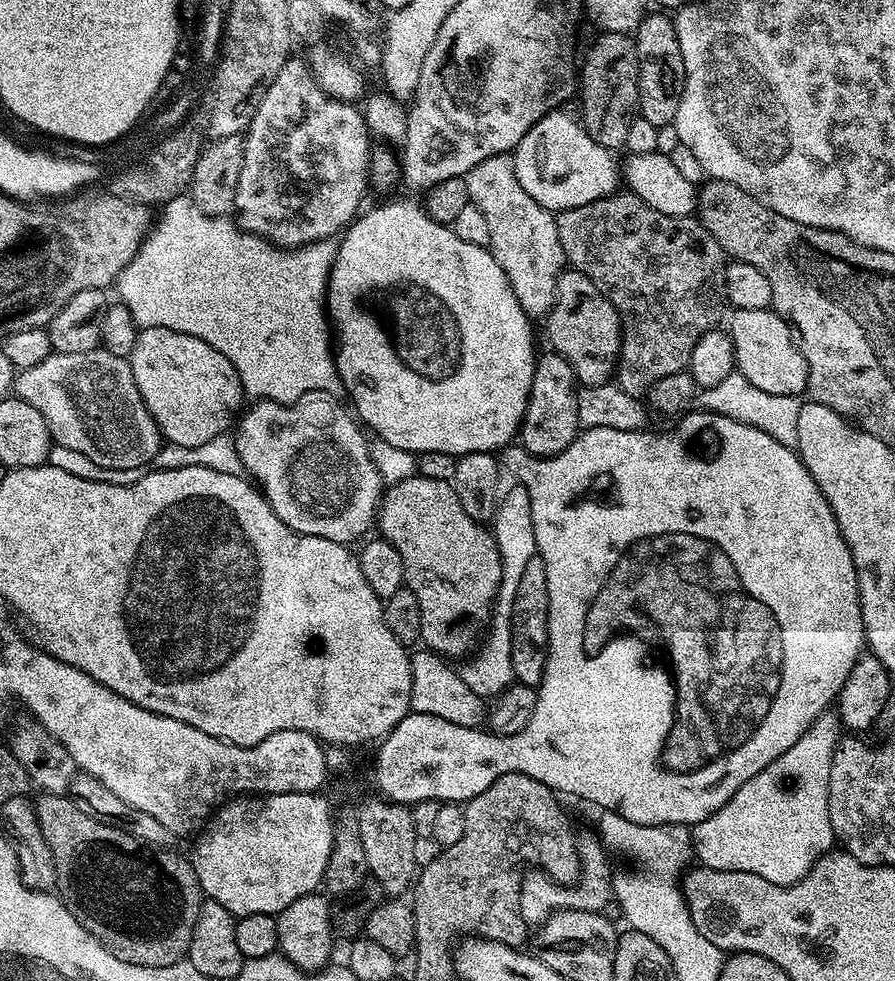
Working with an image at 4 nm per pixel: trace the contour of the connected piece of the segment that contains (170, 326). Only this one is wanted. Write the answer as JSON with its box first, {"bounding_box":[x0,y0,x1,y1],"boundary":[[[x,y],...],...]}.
{"bounding_box":[114,214,341,404],"boundary":[[[190,214],[190,220],[184,220],[184,226],[168,226],[159,228],[153,223],[152,231],[148,233],[143,244],[134,254],[134,258],[125,266],[114,285],[119,303],[125,304],[134,318],[134,322],[141,329],[146,327],[166,327],[167,330],[181,331],[208,342],[210,346],[234,364],[238,378],[244,386],[244,391],[249,397],[256,400],[273,400],[279,404],[292,404],[302,394],[307,392],[341,391],[340,375],[336,373],[336,358],[334,355],[334,336],[330,331],[330,320],[326,315],[326,301],[328,298],[328,275],[336,257],[336,244],[331,239],[315,240],[312,244],[303,244],[301,248],[282,249],[276,247],[271,240],[263,236],[255,236],[246,232],[239,223],[233,222],[228,216],[207,216],[206,214]]]}

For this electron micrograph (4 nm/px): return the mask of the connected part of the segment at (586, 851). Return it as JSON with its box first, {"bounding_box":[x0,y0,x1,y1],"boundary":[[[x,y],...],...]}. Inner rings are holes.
{"bounding_box":[520,834,614,926],"boundary":[[[593,834],[593,836],[583,836],[581,835],[578,840],[578,847],[580,849],[580,879],[575,886],[569,886],[567,884],[560,884],[556,880],[551,880],[544,872],[539,870],[528,870],[524,873],[524,881],[522,882],[522,886],[520,887],[520,909],[522,910],[522,918],[525,922],[530,926],[539,926],[544,923],[545,920],[548,919],[549,916],[552,915],[553,912],[562,909],[562,908],[573,908],[574,910],[584,910],[586,912],[600,912],[604,910],[604,907],[607,906],[608,900],[610,904],[610,897],[614,892],[614,871],[612,872],[612,868],[608,865],[608,856],[609,853],[606,851],[605,845],[602,843],[601,837],[599,835]]]}

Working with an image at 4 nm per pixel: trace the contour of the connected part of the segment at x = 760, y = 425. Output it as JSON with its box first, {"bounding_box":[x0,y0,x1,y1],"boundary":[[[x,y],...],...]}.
{"bounding_box":[699,371,802,449],"boundary":[[[734,371],[730,378],[718,382],[718,386],[699,389],[699,407],[706,412],[722,414],[726,418],[734,418],[743,424],[754,426],[770,438],[782,442],[782,446],[795,449],[798,442],[798,410],[802,403],[800,396],[787,396],[786,394],[766,394],[766,390],[758,390],[740,372]]]}

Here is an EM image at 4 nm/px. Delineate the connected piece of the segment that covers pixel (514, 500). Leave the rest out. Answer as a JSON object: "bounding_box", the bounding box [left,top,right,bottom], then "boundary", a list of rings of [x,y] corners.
{"bounding_box":[459,482,538,698],"boundary":[[[516,482],[513,485],[509,492],[507,489],[501,495],[495,517],[490,524],[496,538],[498,554],[502,558],[502,582],[498,586],[496,601],[492,603],[492,619],[488,622],[482,643],[467,661],[469,664],[459,669],[466,686],[481,698],[495,698],[514,682],[514,662],[510,662],[514,594],[518,594],[518,581],[526,570],[526,562],[530,562],[530,558],[538,554],[534,538],[534,518],[530,518],[530,494],[523,484]]]}

